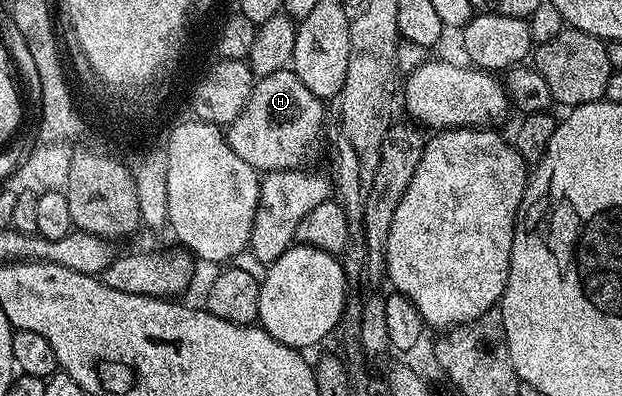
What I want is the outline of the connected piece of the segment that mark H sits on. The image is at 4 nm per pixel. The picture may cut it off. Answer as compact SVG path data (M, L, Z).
M290 68L270 72L253 85L246 108L227 127L228 143L258 172L307 167L324 130L324 106Z

